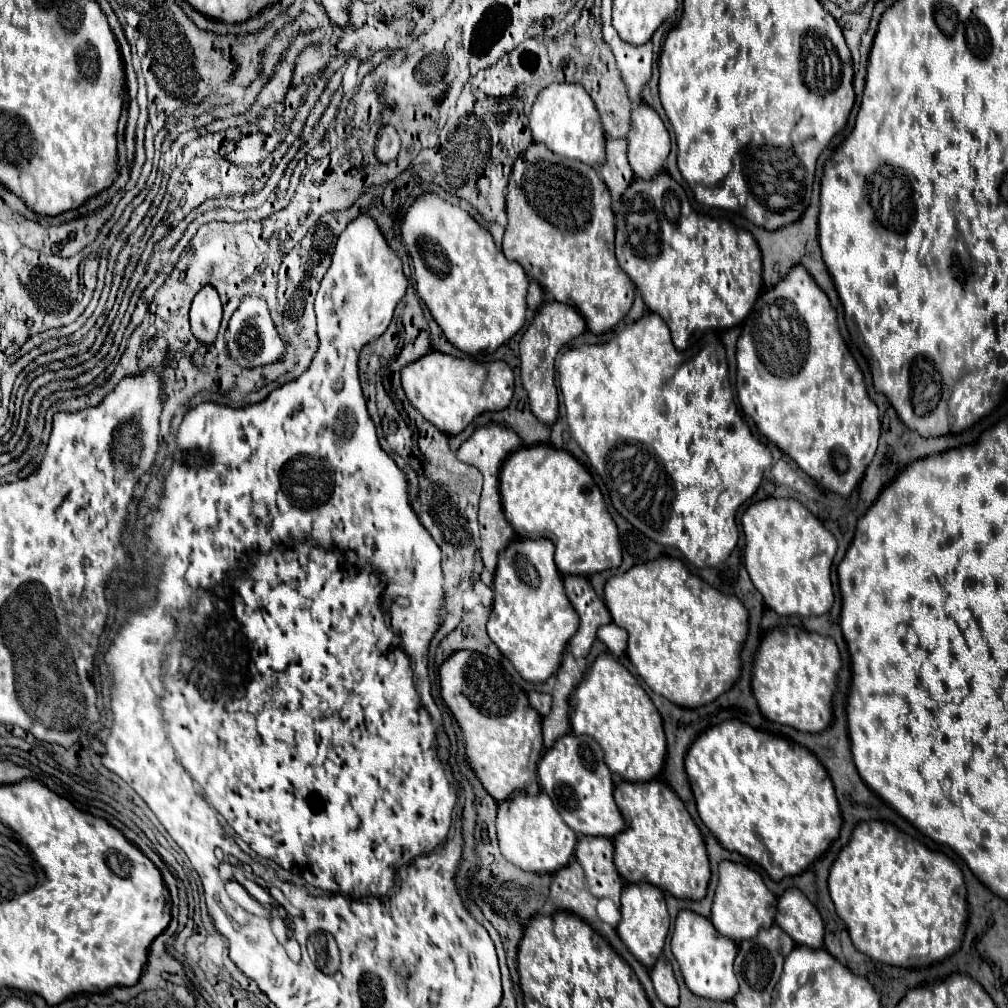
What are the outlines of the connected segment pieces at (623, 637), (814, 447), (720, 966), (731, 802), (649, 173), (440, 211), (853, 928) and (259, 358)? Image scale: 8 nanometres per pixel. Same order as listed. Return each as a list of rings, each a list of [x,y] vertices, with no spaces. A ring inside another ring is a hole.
[[[609,623],[597,631],[597,639],[607,647],[607,651],[613,657],[621,657],[627,649],[627,633],[617,627],[615,623]]]
[[[795,267],[785,283],[777,283],[777,287],[761,293],[749,319],[745,319],[737,343],[737,381],[739,405],[753,419],[759,433],[787,453],[823,489],[849,497],[875,455],[879,413],[867,395],[863,373],[839,333],[837,313],[829,297],[801,267]]]
[[[679,911],[675,919],[675,931],[671,937],[671,949],[683,973],[685,985],[693,995],[713,999],[713,1001],[731,1001],[737,991],[739,983],[733,971],[733,961],[737,955],[737,945],[731,939],[725,939],[707,917],[701,917],[693,911]]]
[[[729,719],[707,729],[693,741],[685,759],[685,769],[701,821],[725,849],[755,861],[773,881],[803,873],[839,837],[843,819],[833,783],[821,761],[795,741],[757,731],[739,719]]]
[[[639,103],[631,113],[629,131],[629,165],[639,179],[653,179],[661,173],[665,159],[671,151],[669,131],[665,129],[661,117],[645,103]]]
[[[421,195],[411,209],[407,211],[401,223],[403,243],[409,249],[415,269],[417,293],[429,307],[433,319],[443,329],[443,335],[449,343],[465,353],[479,351],[495,351],[503,343],[507,343],[523,325],[527,315],[527,287],[529,279],[521,265],[505,259],[505,255],[493,243],[493,237],[487,229],[477,225],[467,211],[461,207],[449,205],[437,195]]]
[[[865,821],[865,823],[859,823],[855,827],[849,845],[841,849],[839,857],[835,859],[835,863],[829,871],[829,893],[831,893],[831,899],[835,903],[837,915],[845,921],[845,925],[849,929],[853,945],[871,959],[877,959],[881,963],[889,963],[889,965],[895,965],[895,967],[917,969],[917,967],[927,967],[927,965],[933,965],[937,961],[943,961],[961,947],[961,939],[963,939],[963,933],[965,933],[965,927],[967,927],[967,899],[965,899],[967,891],[965,891],[961,869],[949,857],[932,851],[919,841],[915,841],[913,837],[909,837],[907,833],[899,831],[895,825],[887,823],[887,821]]]
[[[245,295],[245,299],[241,299],[239,309],[233,313],[233,317],[229,321],[227,347],[229,347],[229,355],[241,367],[249,367],[249,369],[271,365],[285,357],[285,341],[277,333],[277,327],[269,315],[269,307],[267,307],[265,299],[261,299],[257,295]]]

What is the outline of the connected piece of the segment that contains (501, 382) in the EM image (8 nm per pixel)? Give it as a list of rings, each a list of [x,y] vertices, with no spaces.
[[[431,351],[425,359],[411,363],[401,373],[401,383],[407,399],[413,407],[431,421],[439,431],[447,435],[461,433],[477,415],[485,411],[501,411],[513,399],[515,377],[513,369],[505,361],[475,363],[471,359],[459,359],[439,351]]]

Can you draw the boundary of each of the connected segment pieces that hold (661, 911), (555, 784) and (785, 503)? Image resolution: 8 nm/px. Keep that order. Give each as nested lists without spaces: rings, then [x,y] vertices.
[[[649,883],[627,885],[623,895],[621,895],[621,913],[623,913],[623,919],[621,919],[619,927],[617,927],[619,937],[625,941],[629,951],[647,969],[651,969],[653,963],[657,961],[657,957],[663,951],[665,937],[667,937],[667,931],[669,931],[669,913],[667,913],[663,891],[659,887],[655,887],[655,885],[649,885]]]
[[[565,735],[539,759],[537,773],[543,791],[551,797],[563,821],[581,835],[601,835],[613,839],[625,829],[625,819],[613,799],[613,777],[605,763],[601,745],[591,737]]]
[[[765,499],[753,503],[743,513],[743,533],[745,533],[745,563],[751,575],[753,585],[763,595],[765,605],[783,617],[809,617],[823,615],[833,605],[833,589],[831,589],[831,561],[837,551],[835,537],[823,527],[823,523],[813,517],[799,501],[795,499]]]

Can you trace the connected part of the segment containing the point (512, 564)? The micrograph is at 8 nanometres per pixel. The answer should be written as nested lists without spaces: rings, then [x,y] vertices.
[[[521,539],[513,541],[501,555],[499,565],[495,571],[493,581],[495,597],[493,607],[487,621],[487,633],[491,641],[497,645],[497,649],[513,663],[513,667],[519,671],[519,675],[529,683],[545,683],[551,675],[557,673],[561,665],[563,651],[569,643],[569,639],[577,631],[577,611],[571,607],[565,589],[563,589],[563,575],[557,571],[553,563],[553,543],[545,539]]]

